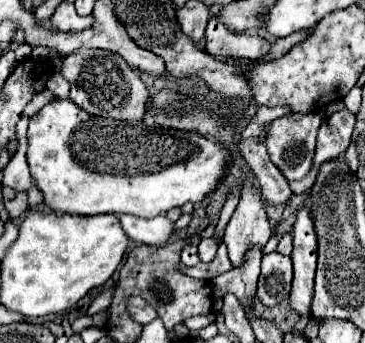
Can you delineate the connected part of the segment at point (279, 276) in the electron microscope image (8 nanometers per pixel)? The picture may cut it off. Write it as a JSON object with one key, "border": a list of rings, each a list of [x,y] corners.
{"border":[[[281,253],[263,255],[261,275],[257,283],[257,297],[265,307],[275,307],[277,303],[285,301],[291,291],[293,279],[293,265],[291,257]]]}

